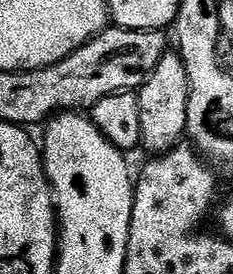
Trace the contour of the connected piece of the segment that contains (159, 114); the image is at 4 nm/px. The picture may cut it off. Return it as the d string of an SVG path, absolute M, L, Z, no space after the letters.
M166 52L156 68L146 77L145 83L137 94L139 112L139 132L141 146L156 156L172 150L186 137L187 128L187 74L183 60L175 52Z

